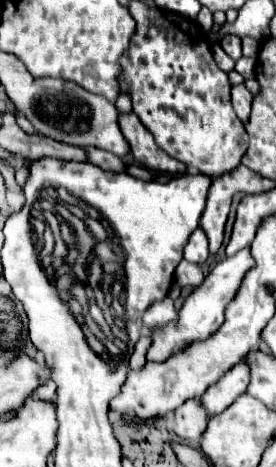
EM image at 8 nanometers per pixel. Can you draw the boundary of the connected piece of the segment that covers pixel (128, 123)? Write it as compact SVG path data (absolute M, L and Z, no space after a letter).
M134 113L120 115L120 129L130 143L134 159L142 167L156 173L168 173L168 175L178 175L186 171L186 165L182 161L174 161L156 145L152 133L140 123L140 119Z

